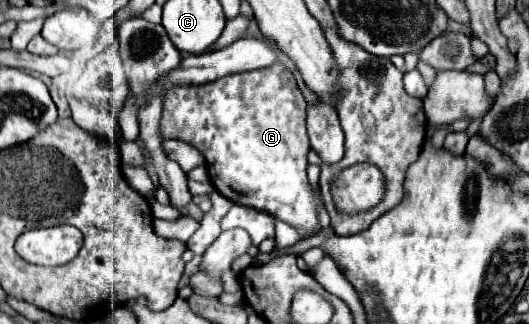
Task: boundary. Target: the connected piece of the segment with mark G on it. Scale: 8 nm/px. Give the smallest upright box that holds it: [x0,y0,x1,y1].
[160,65,320,233]

